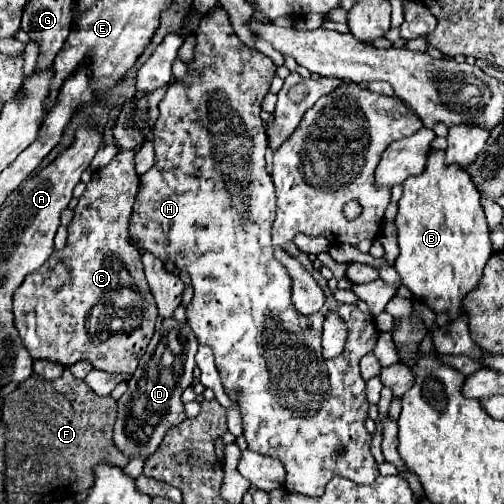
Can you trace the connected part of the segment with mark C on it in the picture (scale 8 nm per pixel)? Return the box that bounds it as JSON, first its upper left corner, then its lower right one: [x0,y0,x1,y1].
[14,152,158,374]

